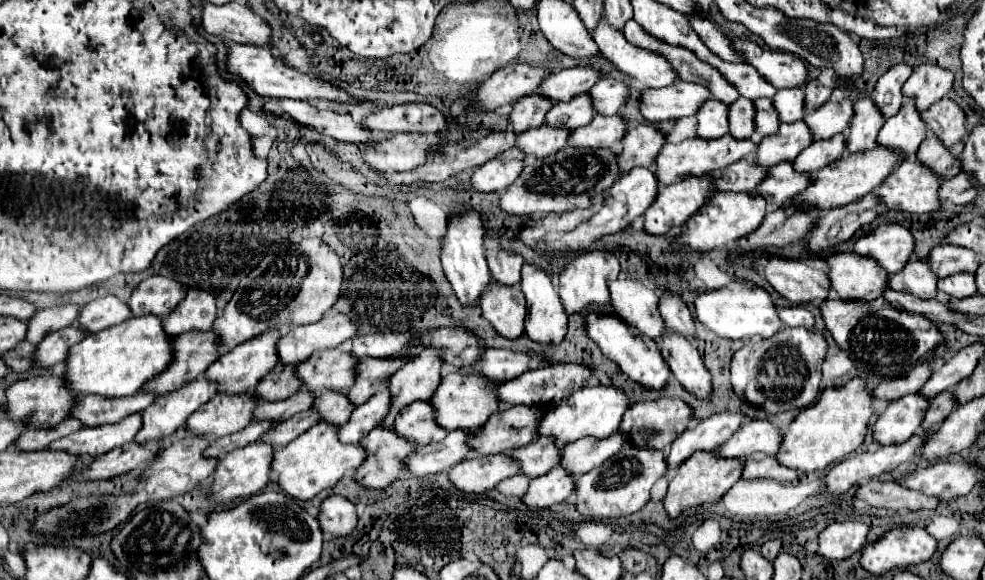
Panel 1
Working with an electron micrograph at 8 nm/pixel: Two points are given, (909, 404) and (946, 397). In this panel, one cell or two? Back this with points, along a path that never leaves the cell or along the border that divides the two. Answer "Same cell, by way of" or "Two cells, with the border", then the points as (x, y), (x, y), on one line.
Two cells, with the border (920, 433), (919, 428), (921, 422), (923, 421), (923, 418), (925, 417), (926, 411), (928, 410), (929, 400)

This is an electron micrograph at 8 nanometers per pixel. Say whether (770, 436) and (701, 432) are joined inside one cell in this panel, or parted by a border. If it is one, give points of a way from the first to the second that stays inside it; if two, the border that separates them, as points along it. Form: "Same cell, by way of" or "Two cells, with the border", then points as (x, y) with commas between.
Two cells, with the border (715, 452), (742, 425), (748, 424), (753, 420)

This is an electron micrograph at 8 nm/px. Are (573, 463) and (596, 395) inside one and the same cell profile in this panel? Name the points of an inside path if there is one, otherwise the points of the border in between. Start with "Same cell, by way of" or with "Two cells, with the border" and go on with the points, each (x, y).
Two cells, with the border (561, 450), (567, 444), (572, 444), (582, 437), (590, 436), (596, 439), (605, 439), (618, 432)

